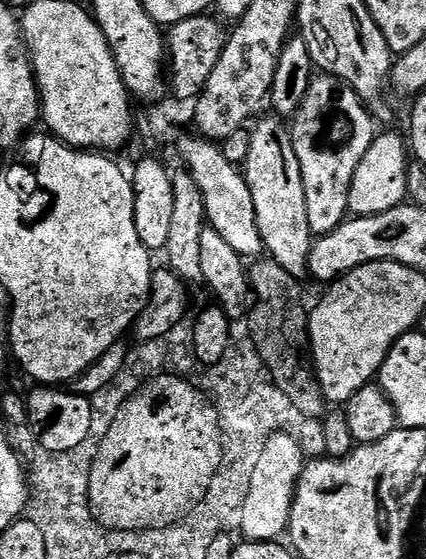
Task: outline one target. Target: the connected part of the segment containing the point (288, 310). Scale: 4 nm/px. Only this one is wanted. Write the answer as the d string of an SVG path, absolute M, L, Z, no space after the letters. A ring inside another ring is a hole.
M260 257L250 264L249 276L253 292L253 306L249 311L249 326L253 345L261 353L261 361L271 374L271 380L289 397L291 410L296 416L308 415L316 421L328 414L329 404L321 389L315 368L308 355L309 347L309 307L303 304L300 284L277 261L270 257Z

